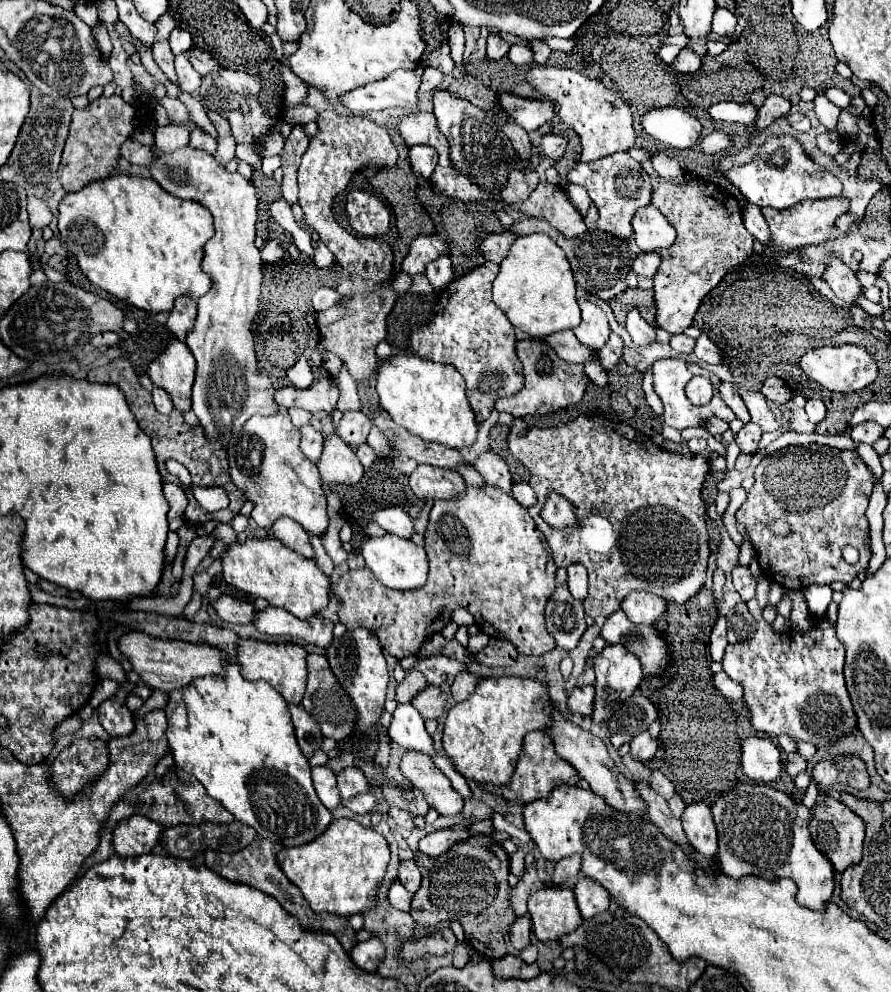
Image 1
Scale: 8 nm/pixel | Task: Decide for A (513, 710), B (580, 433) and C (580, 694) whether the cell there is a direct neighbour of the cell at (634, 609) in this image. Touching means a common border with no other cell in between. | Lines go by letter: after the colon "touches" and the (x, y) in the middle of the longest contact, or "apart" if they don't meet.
A: apart
B: touches (645, 591)
C: apart

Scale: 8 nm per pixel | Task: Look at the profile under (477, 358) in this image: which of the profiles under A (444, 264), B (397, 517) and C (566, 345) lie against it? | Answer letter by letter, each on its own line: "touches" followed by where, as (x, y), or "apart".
A: touches (446, 285)
B: apart
C: apart

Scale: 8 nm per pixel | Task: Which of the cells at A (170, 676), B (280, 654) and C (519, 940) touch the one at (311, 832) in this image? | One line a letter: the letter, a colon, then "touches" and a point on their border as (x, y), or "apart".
A: touches (201, 676)
B: touches (263, 681)
C: apart

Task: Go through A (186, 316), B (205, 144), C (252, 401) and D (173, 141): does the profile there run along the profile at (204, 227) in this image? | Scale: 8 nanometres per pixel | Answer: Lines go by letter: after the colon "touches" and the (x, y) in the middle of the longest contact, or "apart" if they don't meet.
A: touches (179, 296)
B: apart
C: touches (208, 239)
D: apart

